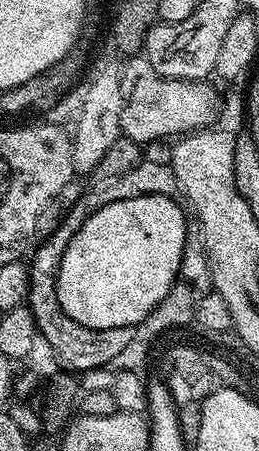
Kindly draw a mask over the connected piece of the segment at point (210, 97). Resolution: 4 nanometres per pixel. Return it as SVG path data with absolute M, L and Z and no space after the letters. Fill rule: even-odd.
M144 55L130 56L125 63L125 70L119 74L120 88L123 91L123 107L119 115L121 136L146 143L145 141L157 141L160 137L180 138L187 134L187 127L199 130L199 123L208 123L209 126L214 124L209 115L211 109L219 109L219 99L208 80L180 81L161 77Z

